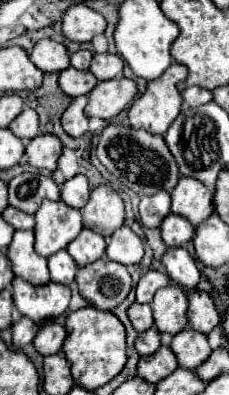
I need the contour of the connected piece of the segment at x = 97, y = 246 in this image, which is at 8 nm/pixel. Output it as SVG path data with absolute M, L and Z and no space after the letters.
M85 228L73 242L69 242L67 252L77 266L87 266L105 254L105 238Z

